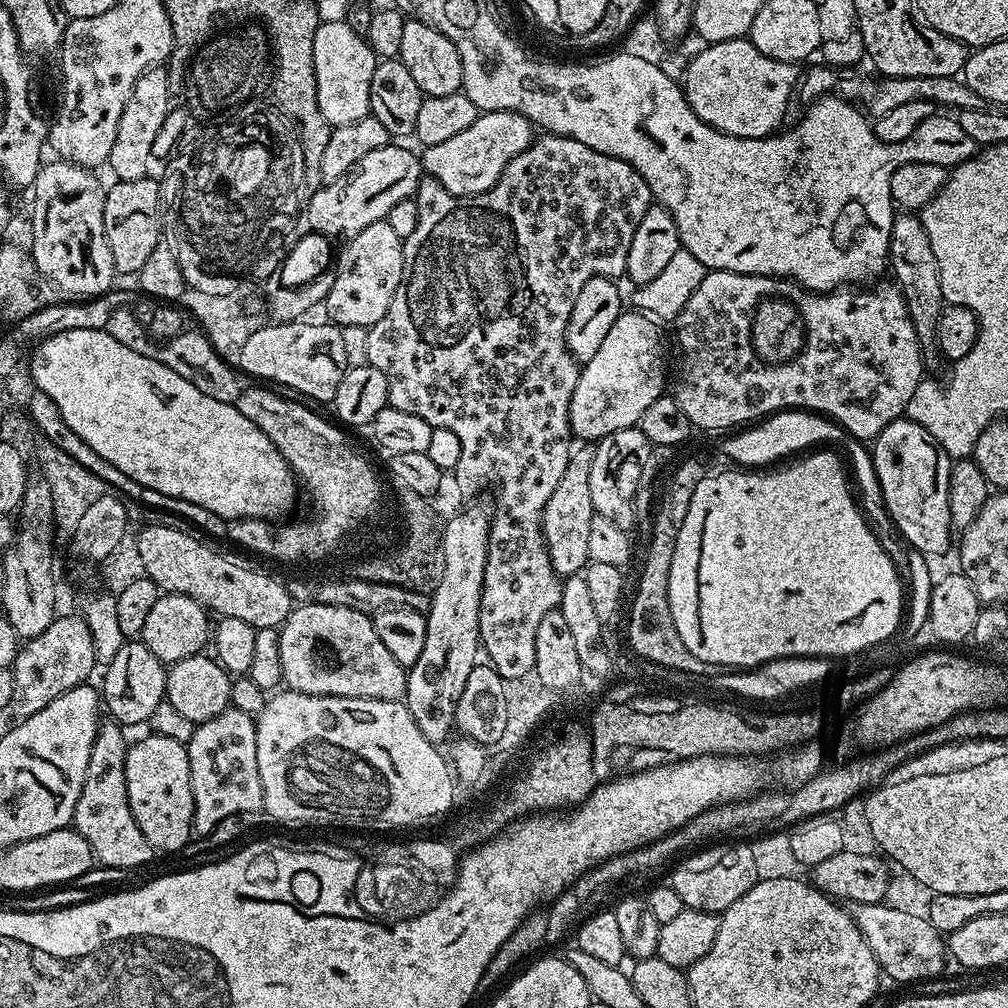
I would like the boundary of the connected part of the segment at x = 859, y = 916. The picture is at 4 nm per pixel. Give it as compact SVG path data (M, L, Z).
M887 902L858 904L851 909L851 914L862 938L866 938L866 946L874 950L877 965L887 979L889 976L900 984L912 984L915 980L932 980L943 974L946 940L927 916L894 910Z

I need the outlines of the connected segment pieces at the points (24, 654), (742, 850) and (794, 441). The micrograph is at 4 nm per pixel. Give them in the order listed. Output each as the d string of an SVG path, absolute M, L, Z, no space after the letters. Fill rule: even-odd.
M57 615L45 632L38 634L33 640L23 641L20 645L16 660L11 666L14 674L11 715L23 718L30 714L38 714L42 706L50 706L50 702L66 694L66 690L85 683L89 679L92 667L97 667L97 664L94 638L90 638L90 626L86 626L83 615Z
M728 842L723 846L701 851L691 857L692 865L680 864L673 870L670 883L682 898L685 908L722 914L727 908L734 906L734 902L738 902L738 898L742 898L746 890L756 885L760 879L757 849L736 843L740 842ZM724 846L725 848L720 848Z
M787 409L773 413L756 425L741 429L726 439L722 444L723 452L744 468L764 468L788 454L798 452L828 442L832 438L833 421L821 413L811 410Z

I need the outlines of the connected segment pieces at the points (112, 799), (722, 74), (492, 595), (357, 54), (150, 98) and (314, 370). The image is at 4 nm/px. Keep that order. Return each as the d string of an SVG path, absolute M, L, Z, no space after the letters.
M115 722L101 723L94 738L94 746L90 746L90 762L86 765L86 782L82 782L82 794L78 794L76 809L72 815L72 824L76 832L86 838L97 865L105 864L108 868L140 868L148 864L154 857L150 842L146 842L146 834L138 830L138 822L134 822L134 814L130 810L130 798L126 794L126 754L129 737L124 737L125 729Z
M748 38L709 44L687 64L682 87L694 114L714 130L738 138L763 140L773 135L781 127L802 76L797 65L766 58Z
M544 134L533 139L532 145L526 150L522 150L522 154L518 154L516 158L511 160L506 166L506 170L502 170L502 174L498 178L498 182L490 190L486 190L477 196L455 196L442 188L439 182L430 175L425 175L421 179L420 184L415 190L414 199L418 206L418 226L414 226L414 234L410 234L410 238L404 241L404 269L402 270L402 282L398 286L398 290L394 294L394 298L390 302L390 310L386 310L386 314L382 314L382 318L377 324L373 324L367 329L368 336L368 356L367 363L372 364L378 370L382 370L382 374L386 374L386 386L388 387L388 402L391 407L398 410L406 410L406 414L418 414L418 418L422 418L432 428L445 428L451 430L458 442L462 442L462 458L458 458L458 466L454 470L454 476L460 483L460 488L464 492L480 492L487 484L496 484L496 505L490 508L490 519L492 525L488 531L488 549L486 550L486 574L482 582L482 598L480 599L480 641L481 647L485 652L491 666L501 675L503 679L514 679L518 676L523 676L535 669L535 639L534 636L538 632L538 625L541 624L542 618L546 618L546 614L557 611L562 598L562 586L564 581L562 577L554 570L554 566L550 562L550 554L548 548L544 545L544 531L542 531L542 514L546 510L546 502L550 502L550 494L554 494L555 488L558 486L558 481L562 478L562 473L566 471L566 462L568 455L571 454L574 447L574 437L572 427L570 426L570 398L574 398L574 386L578 386L578 378L580 377L581 365L577 363L575 357L572 356L570 349L567 346L567 338L565 332L567 323L570 322L571 311L574 309L574 302L578 294L581 293L582 286L589 282L590 278L595 276L608 276L620 278L624 276L626 270L626 254L630 254L630 241L634 239L634 230L638 230L638 222L642 222L642 214L646 214L646 210L653 207L654 201L652 191L646 186L646 182L638 174L638 170L634 170L626 160L618 158L610 158L606 154L598 154L598 150L590 150L590 146L586 146L577 140L569 140L567 136L554 136Z
M325 19L314 34L314 74L318 86L318 110L333 128L358 122L370 112L370 78L378 57L367 39L356 33L347 19Z
M167 67L148 68L134 82L134 90L130 90L130 99L122 110L122 118L118 118L118 134L114 134L114 146L110 146L107 167L112 168L116 180L143 180L149 175L148 164L152 160L154 138L158 138L158 130L162 130L162 122L166 122L170 111L168 103L174 99L172 87L168 84Z
M268 322L250 334L238 349L239 371L252 378L257 376L260 379L257 381L260 382L285 384L286 387L301 392L296 393L301 397L309 396L304 397L309 401L331 402L338 390L338 382L342 382L350 367L348 348L344 345L345 333L331 322L304 323L308 322Z

